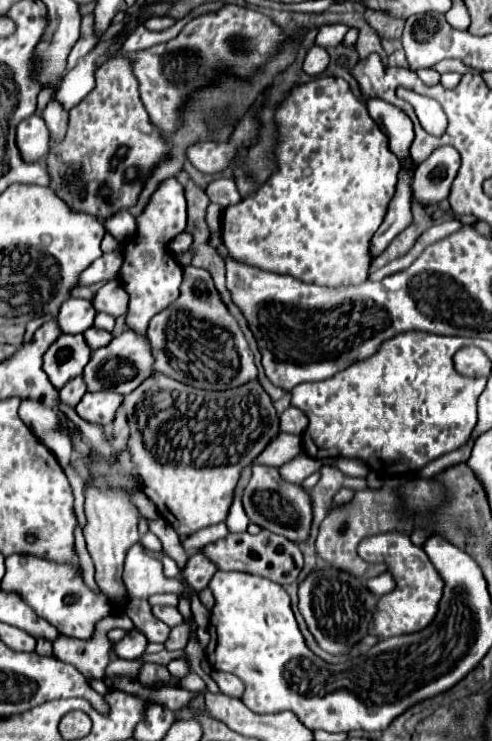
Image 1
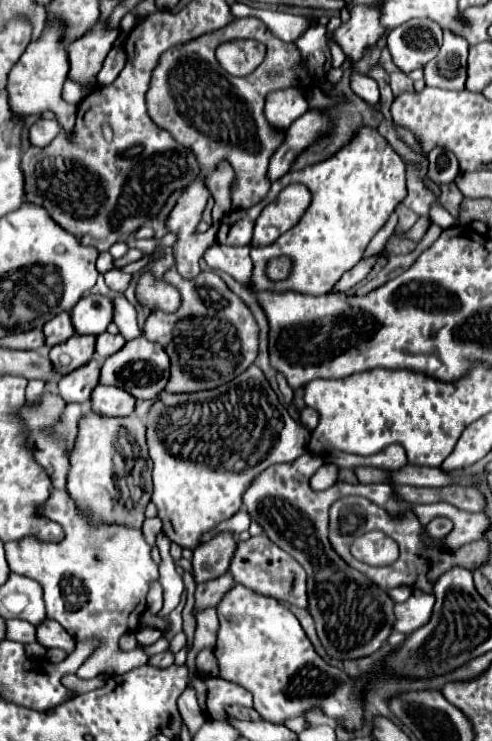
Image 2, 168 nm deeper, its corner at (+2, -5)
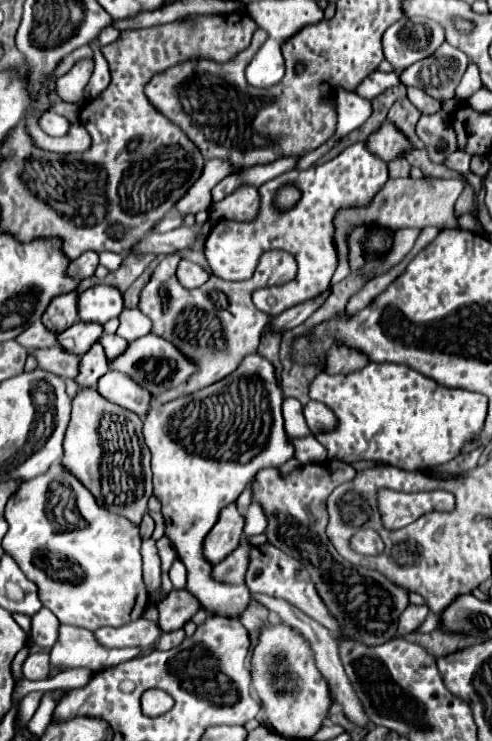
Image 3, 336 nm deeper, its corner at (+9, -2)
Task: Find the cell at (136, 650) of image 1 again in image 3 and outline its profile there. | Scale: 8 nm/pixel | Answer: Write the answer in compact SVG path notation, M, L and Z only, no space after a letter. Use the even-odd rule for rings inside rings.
M171 590L163 604L157 604L159 608L159 626L161 632L183 628L183 624L193 618L201 610L201 602L189 592L189 590Z

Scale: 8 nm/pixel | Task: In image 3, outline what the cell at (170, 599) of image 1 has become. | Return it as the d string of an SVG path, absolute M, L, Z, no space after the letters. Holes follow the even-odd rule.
M153 538L143 540L141 556L143 556L143 580L147 586L147 592L151 594L161 586L161 562L159 562L159 554Z

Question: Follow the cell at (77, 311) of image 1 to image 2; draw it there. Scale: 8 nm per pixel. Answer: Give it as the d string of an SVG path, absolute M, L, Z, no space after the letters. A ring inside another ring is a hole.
M86 295L70 309L70 319L78 335L100 335L112 321L112 303L102 295Z

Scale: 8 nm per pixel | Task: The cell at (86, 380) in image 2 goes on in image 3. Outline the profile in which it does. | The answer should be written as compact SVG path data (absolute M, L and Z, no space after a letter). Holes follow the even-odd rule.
M95 342L83 356L81 356L81 372L75 378L79 386L97 386L97 380L109 370L103 346Z

